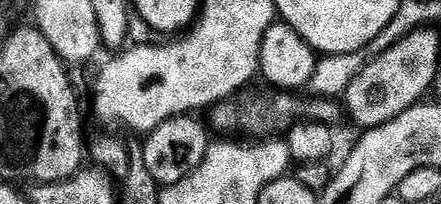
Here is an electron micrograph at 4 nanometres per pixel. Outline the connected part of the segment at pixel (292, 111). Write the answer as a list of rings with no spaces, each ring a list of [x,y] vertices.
[[[245,92],[236,100],[226,100],[212,107],[213,114],[212,129],[218,130],[221,136],[237,136],[241,129],[250,130],[253,136],[273,136],[276,130],[288,131],[289,127],[296,122],[322,122],[328,126],[336,127],[337,121],[343,118],[343,106],[340,101],[323,98],[320,96],[309,96],[309,99],[301,98],[297,92],[274,93],[273,102],[269,98],[256,98],[255,95]]]

